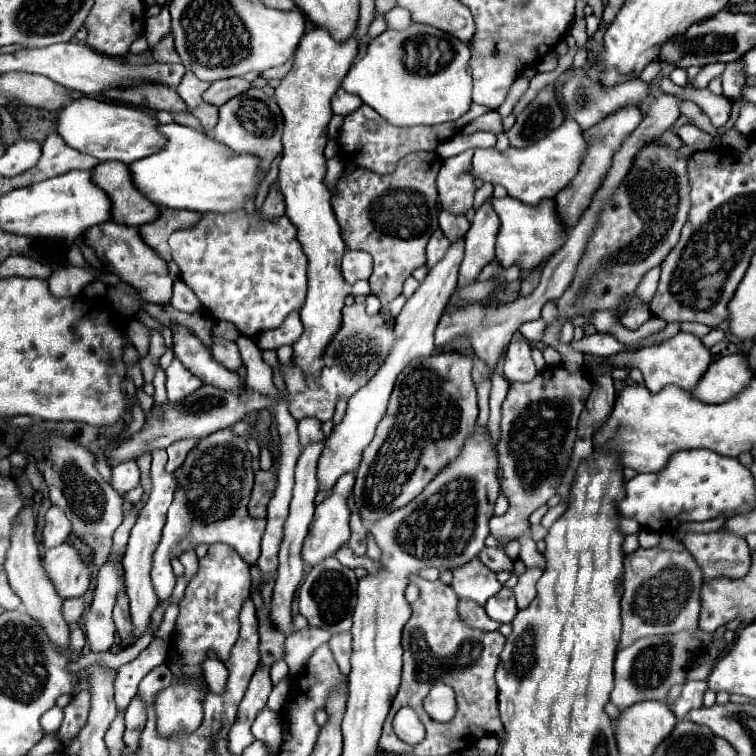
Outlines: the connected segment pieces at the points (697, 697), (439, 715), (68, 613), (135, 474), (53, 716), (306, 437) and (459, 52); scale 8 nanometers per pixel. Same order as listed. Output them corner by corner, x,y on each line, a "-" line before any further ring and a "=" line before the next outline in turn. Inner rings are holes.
688,681
682,689
680,699
674,701
672,711
678,719
682,719
684,715
688,715
690,709
698,709
702,707
702,699
704,699
704,691
708,689
706,681
=
436,685
424,699
424,709
434,715
434,721
450,721
456,713
456,697
448,685
=
78,597
66,599
66,601
62,603
62,615
64,615
66,623
76,623
76,621
80,619
82,611
84,611
84,603
82,603
82,599
78,599
=
126,461
126,463
116,465
112,469
110,485
118,493
128,493
130,489
138,487
140,485
140,469
138,469
136,461
=
52,707
44,717
42,717
42,729
44,729
44,735
50,735
50,733
56,733
60,723
62,723
62,709
60,707
=
306,417
298,421
298,433
300,433
300,443
308,445
314,441
322,441
324,435
320,431
320,421
314,417
=
412,23
404,31
386,29
382,35
374,37
368,43
366,55
350,67
340,87
352,95
362,97
366,105
376,109
392,125
414,127
414,125
436,125
444,121
456,121
468,111
472,103
470,57
472,57
470,47
458,41
454,35
442,33
440,29
434,29
430,25

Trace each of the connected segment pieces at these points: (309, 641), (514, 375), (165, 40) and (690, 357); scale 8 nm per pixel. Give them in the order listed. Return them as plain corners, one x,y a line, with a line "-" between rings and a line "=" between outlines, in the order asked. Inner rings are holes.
304,627
300,631
294,631
290,637
286,637
286,663
290,667
290,673
298,673
316,647
326,643
330,639
330,633
324,629
=
520,339
508,345
506,359
504,359
504,377
512,381
530,381
538,375
534,361
530,357
530,343
=
170,35
162,37
162,41
152,49
152,53
154,53
154,59
158,63
180,63
180,57
174,49
174,41
=
680,331
678,335
674,335
672,339
666,339
660,345
646,345
646,347
638,349
636,353
620,351
616,355
610,355
610,361
614,361
616,367
624,367
624,365
638,367
644,375
646,387
652,393
658,393
666,385
676,385
676,387
682,387
686,391
694,389
698,385
698,381
702,379
702,375
706,373
706,369
710,367
712,357
710,357
710,351
702,345
702,341
696,335

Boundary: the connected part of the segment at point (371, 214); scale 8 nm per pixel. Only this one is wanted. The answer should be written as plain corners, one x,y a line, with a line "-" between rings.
422,151
406,155
390,175
354,169
338,181
338,195
332,199
332,207
342,227
344,243
348,249
360,249
374,257
370,287
372,295
382,301
382,307
398,297
412,271
426,263
426,243
432,231
438,229
440,205
436,175
440,165
440,155

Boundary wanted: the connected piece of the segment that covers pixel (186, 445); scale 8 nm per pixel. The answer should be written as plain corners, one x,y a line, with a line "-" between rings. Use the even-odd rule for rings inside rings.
182,439
182,441
176,441
174,445
170,445
170,447
166,449
166,451
168,451
168,465
166,465
166,469
168,469
170,473
174,473
174,471
184,463
188,451
190,451
196,443
198,443
198,441
194,441
194,439

